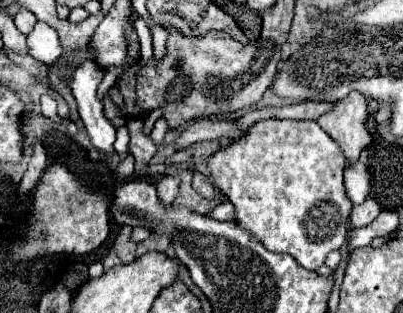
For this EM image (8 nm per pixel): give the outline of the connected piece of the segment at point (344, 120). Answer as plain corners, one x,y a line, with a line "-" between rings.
357,91
347,95
347,99
335,103
331,111
317,119
317,123
341,145
347,161
355,161
363,147
371,141
371,135
365,129
365,121
367,99
363,99
363,95

